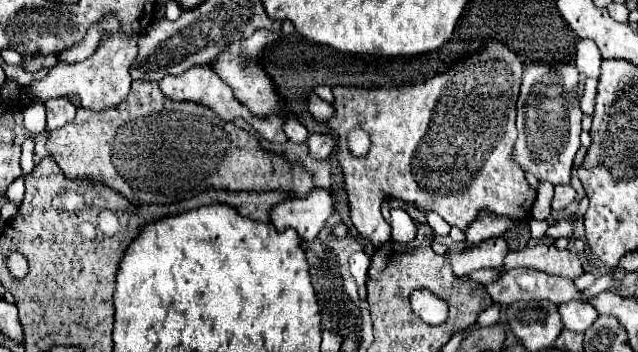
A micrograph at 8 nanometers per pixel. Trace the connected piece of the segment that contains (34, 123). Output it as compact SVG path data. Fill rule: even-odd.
M31 102L23 108L25 116L25 128L31 134L41 134L45 132L45 106L41 102Z

